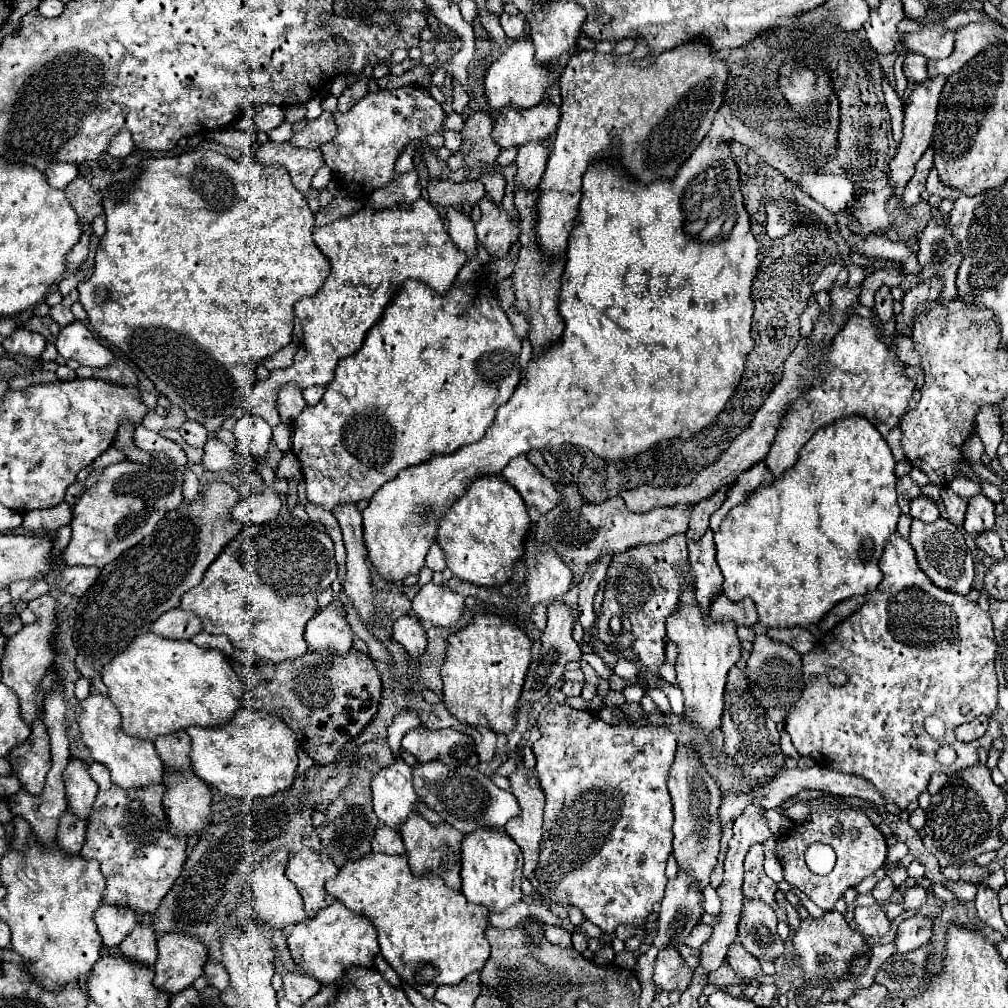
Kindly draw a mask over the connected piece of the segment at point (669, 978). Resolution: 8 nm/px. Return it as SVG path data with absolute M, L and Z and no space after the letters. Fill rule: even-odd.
M664 948L658 952L654 968L654 984L660 984L668 990L686 990L692 978L692 968L680 958L678 950Z

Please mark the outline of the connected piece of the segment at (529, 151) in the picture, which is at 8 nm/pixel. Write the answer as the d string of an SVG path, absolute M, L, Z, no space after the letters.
M546 140L546 144L522 144L522 148L518 148L518 156L516 156L518 188L520 186L536 188L540 184L542 174L546 170L548 152L550 152L550 140Z

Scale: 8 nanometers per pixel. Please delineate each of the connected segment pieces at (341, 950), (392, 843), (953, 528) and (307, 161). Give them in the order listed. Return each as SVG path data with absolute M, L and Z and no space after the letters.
M338 900L318 912L318 916L306 918L302 924L294 924L288 936L288 948L300 970L316 978L320 984L336 982L350 966L370 968L374 964L374 956L380 952L374 924L366 916L348 910Z
M380 824L374 832L372 840L372 850L374 852L384 852L384 854L404 854L404 844L400 832L394 832L392 828L386 828L386 824Z
M938 518L932 524L926 524L922 520L912 520L910 530L910 544L916 552L916 560L920 568L926 572L926 576L940 588L956 592L956 594L968 594L970 584L974 580L974 562L972 552L966 546L966 540L956 524L950 524L946 518Z
M266 142L258 148L256 160L260 164L282 164L288 168L294 186L306 194L310 190L310 180L312 176L324 166L322 152L316 148L298 148L290 142L276 144L276 142Z

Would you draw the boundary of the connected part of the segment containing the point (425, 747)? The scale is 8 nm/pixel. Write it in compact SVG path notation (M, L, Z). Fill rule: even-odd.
M416 726L402 738L402 748L408 750L418 762L442 760L444 764L478 766L474 740L454 728L428 730L426 726Z

